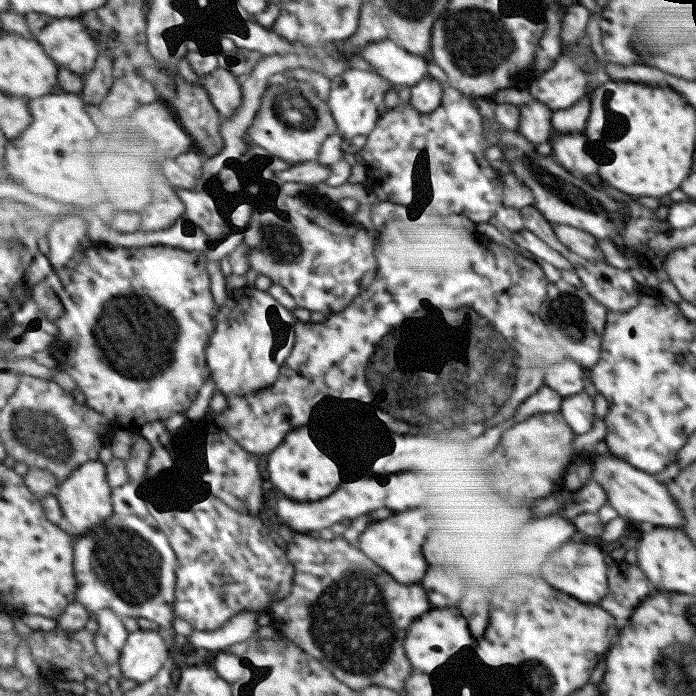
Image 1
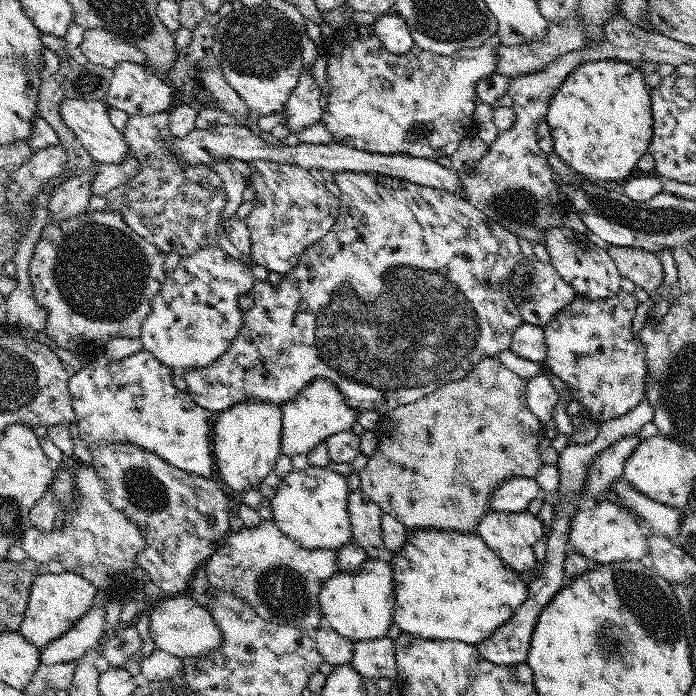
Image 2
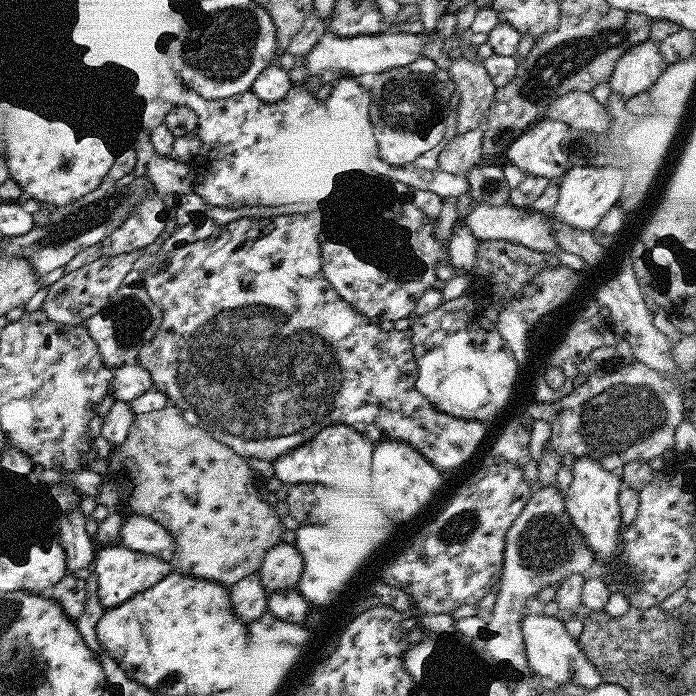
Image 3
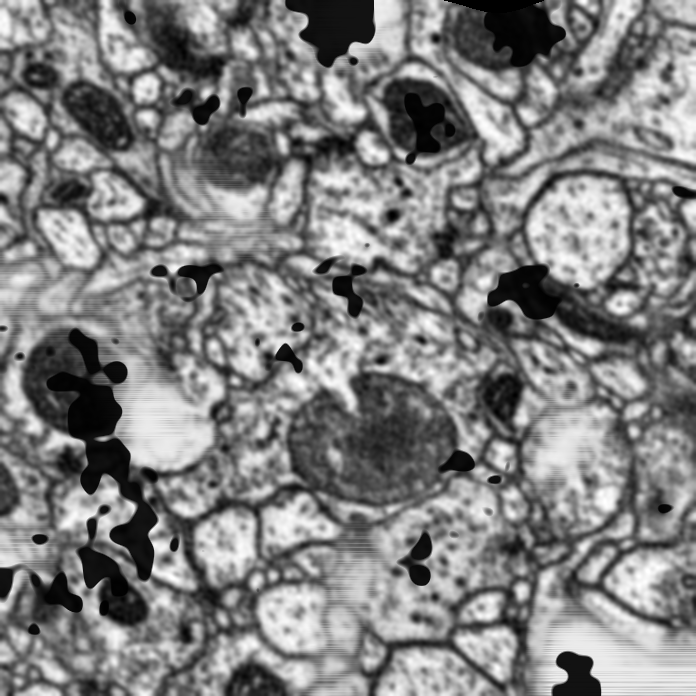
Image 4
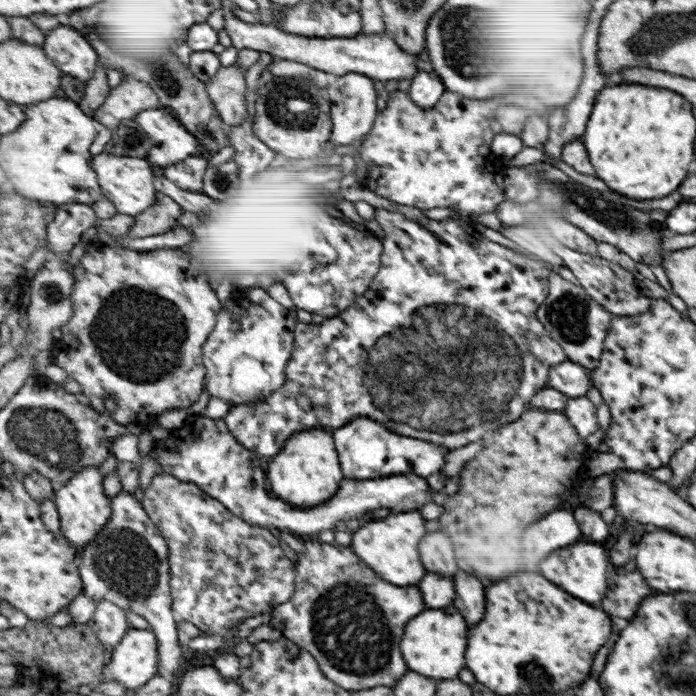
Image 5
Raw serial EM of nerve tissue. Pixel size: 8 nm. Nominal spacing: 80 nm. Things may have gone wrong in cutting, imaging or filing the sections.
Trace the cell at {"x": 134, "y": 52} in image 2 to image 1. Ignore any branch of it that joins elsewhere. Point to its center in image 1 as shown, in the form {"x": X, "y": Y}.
{"x": 134, "y": 90}

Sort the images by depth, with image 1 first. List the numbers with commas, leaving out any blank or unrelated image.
1, 5, 3, 4, 2

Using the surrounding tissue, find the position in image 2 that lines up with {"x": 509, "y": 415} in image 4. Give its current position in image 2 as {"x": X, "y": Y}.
{"x": 533, "y": 302}

